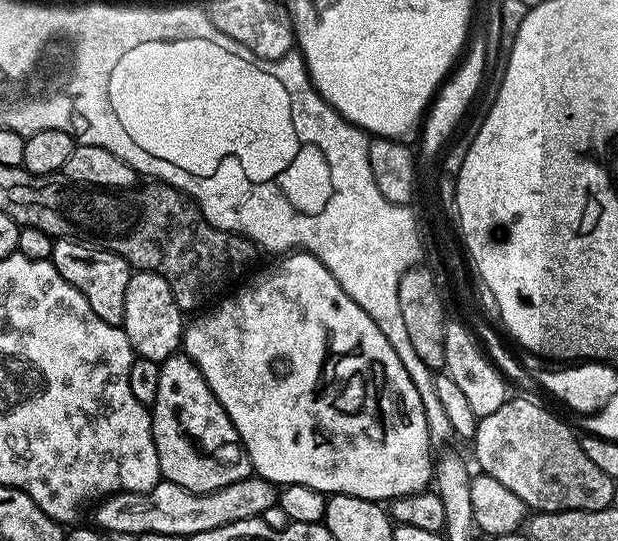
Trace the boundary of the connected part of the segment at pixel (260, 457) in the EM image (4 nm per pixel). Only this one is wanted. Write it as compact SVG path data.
M292 251L272 261L275 262L268 269L261 270L248 285L241 286L232 297L224 296L218 302L220 305L207 318L199 317L203 315L192 316L195 318L192 321L190 318L183 330L181 346L182 352L186 353L187 358L201 371L205 383L209 383L221 407L225 407L233 427L237 427L237 435L249 455L254 476L263 477L276 487L300 485L313 487L313 491L321 491L324 495L357 495L357 499L362 501L380 503L390 502L392 497L424 492L433 481L433 438L425 419L425 403L421 403L421 395L417 395L417 387L413 387L413 379L409 379L405 363L397 359L397 351L393 351L389 339L381 335L377 323L373 323L373 319L369 319L369 315L365 315L365 311L361 311L361 307L353 303L349 295L345 295L341 283L333 279L321 259L311 253Z

